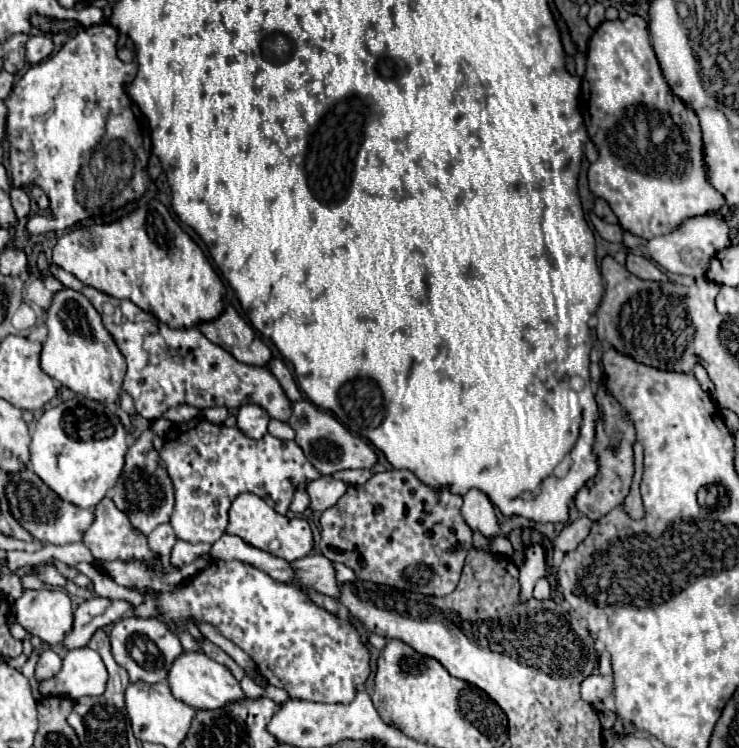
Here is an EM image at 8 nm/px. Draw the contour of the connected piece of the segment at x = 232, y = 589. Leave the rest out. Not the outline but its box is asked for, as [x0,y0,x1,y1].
[134,560,370,704]

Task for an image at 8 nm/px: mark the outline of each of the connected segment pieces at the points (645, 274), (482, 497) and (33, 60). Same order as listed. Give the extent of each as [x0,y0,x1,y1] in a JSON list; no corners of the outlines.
[[626,254,668,282],[462,488,500,538],[26,34,54,64]]

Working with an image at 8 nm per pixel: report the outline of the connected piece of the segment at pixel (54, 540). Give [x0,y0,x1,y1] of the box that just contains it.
[6,468,94,544]

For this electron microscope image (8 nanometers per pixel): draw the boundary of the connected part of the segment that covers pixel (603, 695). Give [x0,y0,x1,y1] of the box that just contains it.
[582,674,614,704]

